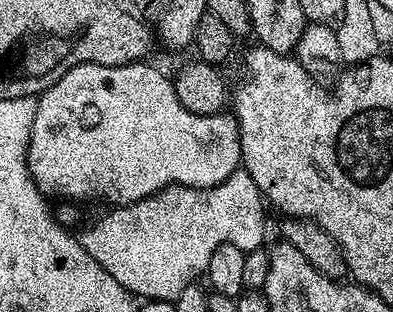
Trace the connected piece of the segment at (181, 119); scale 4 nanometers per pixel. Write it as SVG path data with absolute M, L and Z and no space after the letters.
M140 62L137 64L122 64L121 66L97 66L96 64L82 64L73 70L69 70L56 82L52 88L38 97L39 105L37 114L33 118L33 130L27 143L27 169L31 175L31 181L38 186L44 197L63 196L64 201L80 202L79 200L104 200L107 206L126 206L136 204L139 200L144 200L150 196L157 196L164 188L172 186L182 186L185 188L212 188L229 174L240 171L243 155L241 154L241 138L239 137L239 122L234 115L226 111L218 112L212 116L202 116L193 114L185 110L177 102L175 85L172 77L162 76L151 62Z

